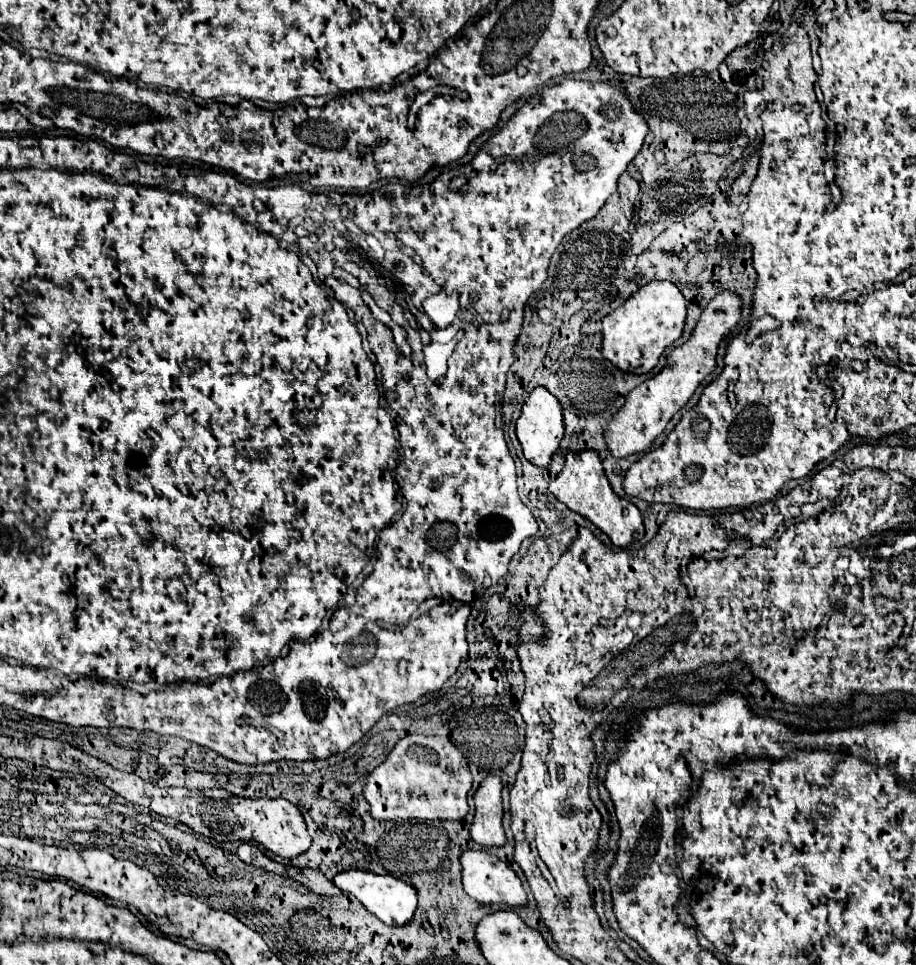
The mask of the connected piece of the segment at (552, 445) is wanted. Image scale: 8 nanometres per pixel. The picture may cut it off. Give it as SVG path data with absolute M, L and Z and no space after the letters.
M536 387L530 397L526 399L522 407L522 415L516 421L516 435L522 445L524 457L534 463L536 467L548 467L552 461L554 451L558 449L562 437L564 437L564 421L562 421L562 409L558 399L544 387Z

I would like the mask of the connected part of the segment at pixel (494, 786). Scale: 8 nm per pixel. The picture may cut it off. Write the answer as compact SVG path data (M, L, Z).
M496 775L486 777L474 793L474 821L470 827L472 839L482 847L500 847L506 843L502 827L502 781Z

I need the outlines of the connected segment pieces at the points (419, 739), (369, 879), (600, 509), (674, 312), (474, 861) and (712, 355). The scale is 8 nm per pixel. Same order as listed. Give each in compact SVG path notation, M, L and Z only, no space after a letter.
M408 735L408 737L402 737L396 743L396 747L390 751L386 761L382 765L378 765L368 775L362 795L370 803L370 815L378 821L405 818L423 821L460 820L468 813L467 795L471 788L472 776L468 767L468 760L452 741L448 741L444 737Z
M350 869L338 873L332 881L342 893L354 895L372 915L376 915L386 925L406 925L416 911L416 889L392 875L376 875L362 869Z
M592 451L568 453L562 471L550 485L550 491L570 511L592 521L602 533L606 533L610 537L610 541L616 547L628 547L634 541L640 541L644 537L644 523L642 523L642 515L640 515L638 507L626 499L620 499L612 491L606 475L604 475L604 469L600 465L600 457L596 457L596 453L592 453Z
M650 281L638 289L622 307L602 319L602 355L614 367L626 373L650 373L664 349L674 343L684 329L686 301L670 281Z
M464 851L460 855L460 865L462 865L462 885L464 891L474 897L478 903L500 903L500 905L524 905L526 903L526 893L522 889L522 883L518 879L518 875L504 863L500 861L496 855L490 855L486 851Z
M728 291L716 295L700 315L700 321L692 333L692 337L676 347L666 361L666 367L646 379L642 385L634 387L628 393L628 399L620 411L616 411L604 431L604 441L612 453L612 457L628 457L634 453L644 453L652 447L654 439L666 429L668 421L686 405L696 387L716 369L716 351L720 341L736 327L740 321L740 297Z

